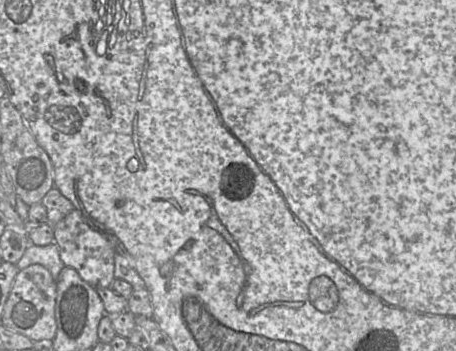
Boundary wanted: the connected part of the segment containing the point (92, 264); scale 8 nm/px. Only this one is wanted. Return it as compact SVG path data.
M74 209L54 226L54 238L65 267L75 269L85 282L95 288L110 287L116 279L115 256L118 253L110 240L92 228L79 210Z

